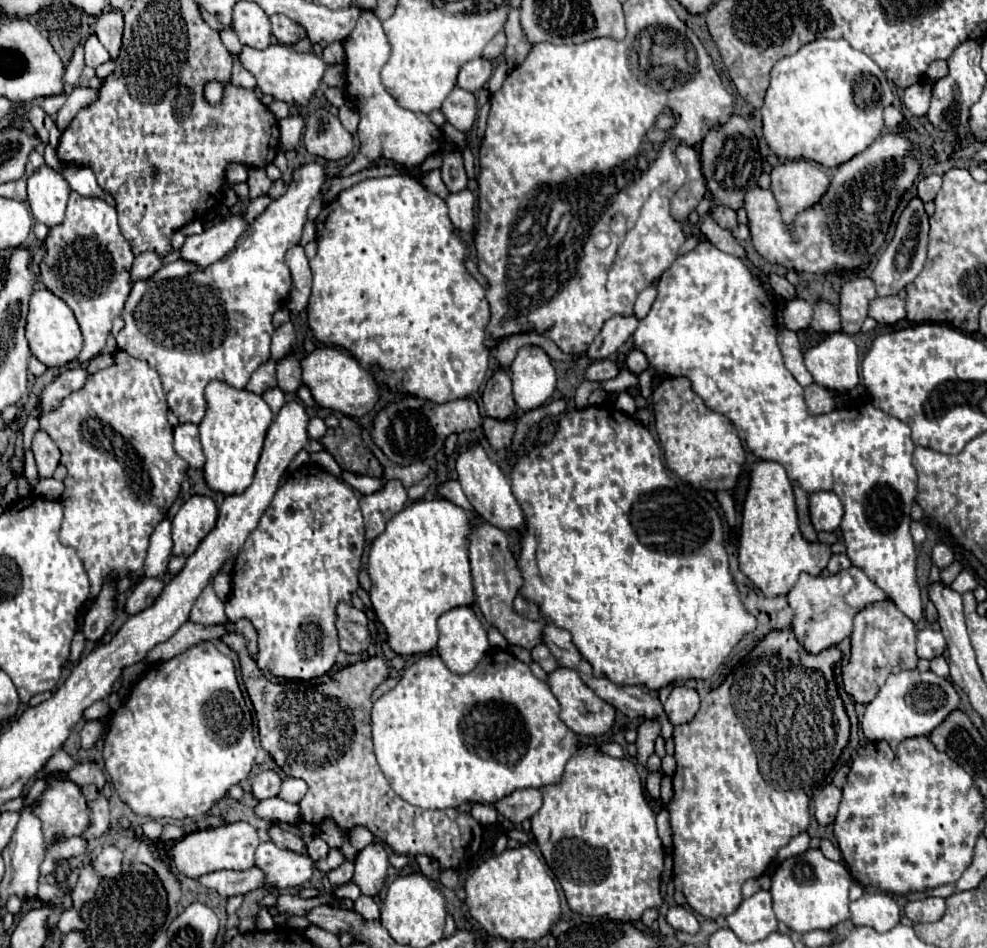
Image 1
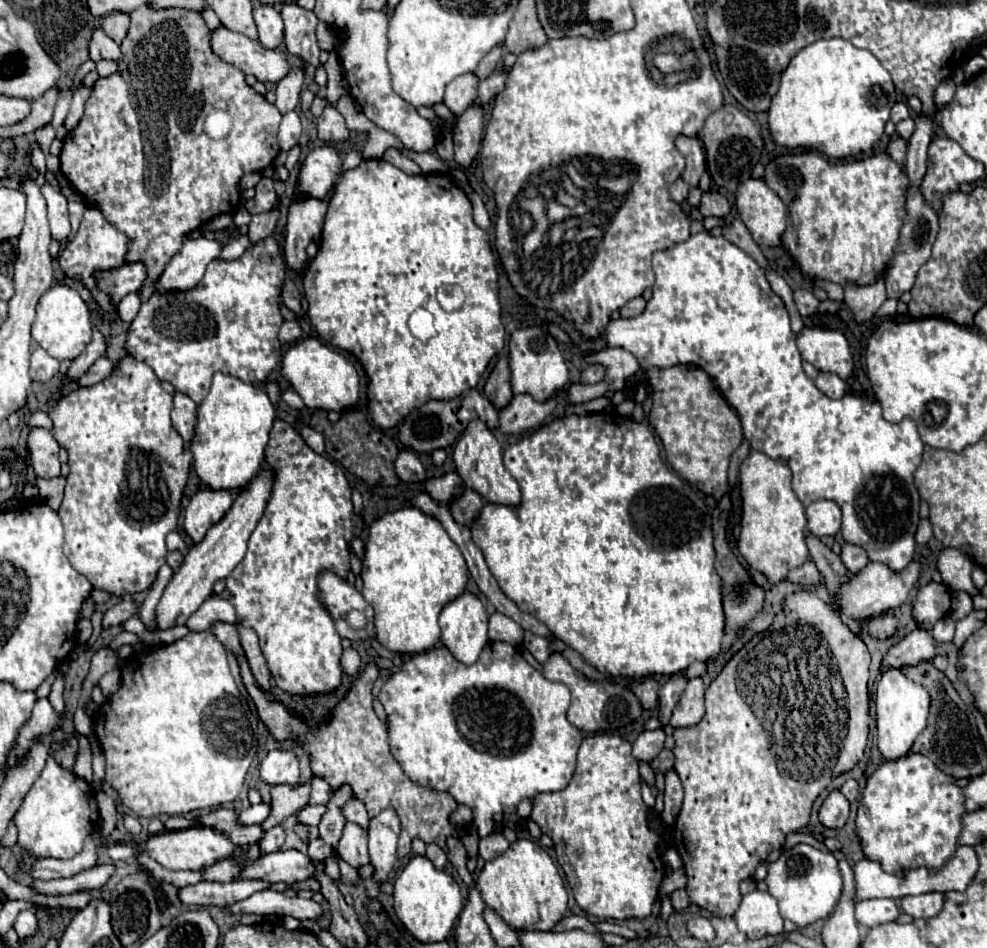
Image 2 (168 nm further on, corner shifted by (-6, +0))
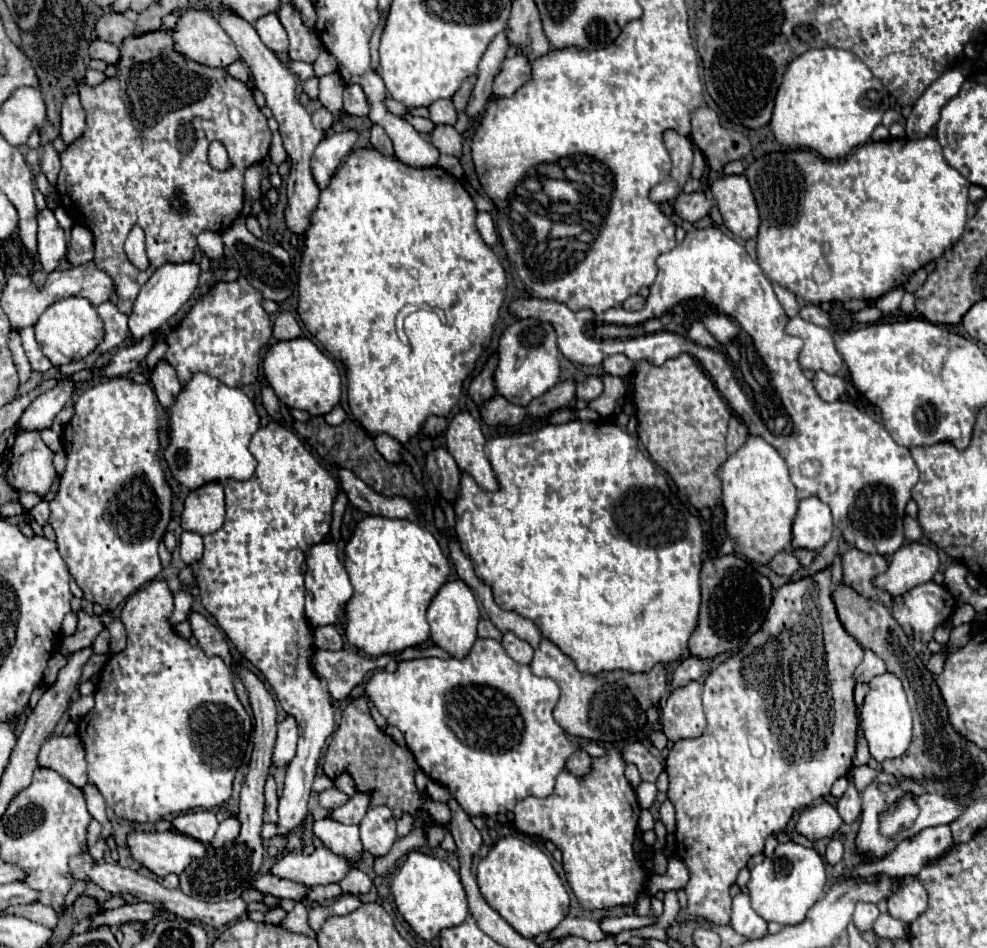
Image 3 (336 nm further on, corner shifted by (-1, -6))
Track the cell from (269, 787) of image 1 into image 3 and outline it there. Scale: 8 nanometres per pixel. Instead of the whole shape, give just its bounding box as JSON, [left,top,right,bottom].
[273,716,297,768]

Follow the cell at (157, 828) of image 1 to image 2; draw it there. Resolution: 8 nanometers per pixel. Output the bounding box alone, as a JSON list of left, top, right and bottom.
[164,816,198,830]

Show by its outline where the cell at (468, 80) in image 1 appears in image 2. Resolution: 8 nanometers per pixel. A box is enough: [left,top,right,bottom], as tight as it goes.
[444,74,478,116]

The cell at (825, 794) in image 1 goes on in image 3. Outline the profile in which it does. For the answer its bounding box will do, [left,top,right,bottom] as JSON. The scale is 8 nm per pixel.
[797,802,843,840]

